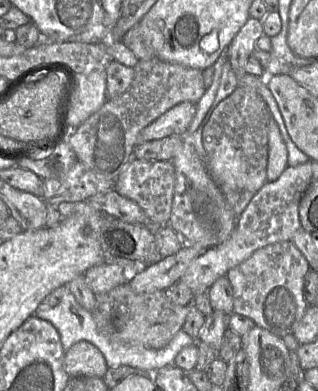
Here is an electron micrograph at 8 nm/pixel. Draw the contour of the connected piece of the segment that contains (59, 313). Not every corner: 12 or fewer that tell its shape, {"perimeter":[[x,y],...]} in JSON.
{"perimeter":[[71,291],[56,306],[33,315],[56,328],[65,351],[73,340],[89,340],[102,355],[101,340],[92,312]]}

